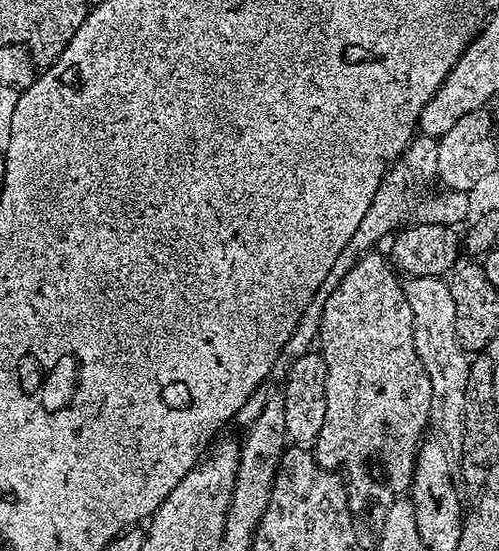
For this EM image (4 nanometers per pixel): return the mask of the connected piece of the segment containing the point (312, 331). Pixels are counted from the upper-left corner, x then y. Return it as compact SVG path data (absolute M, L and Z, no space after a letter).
M418 134L413 137L403 153L392 163L387 173L384 174L382 184L374 194L370 206L366 210L366 215L362 216L362 221L358 228L354 230L353 236L342 248L342 253L334 260L334 265L330 268L329 275L322 280L314 297L306 304L306 312L298 320L290 340L286 340L286 348L274 360L274 368L271 377L276 380L282 380L288 374L288 369L298 360L298 356L306 356L317 345L320 337L320 325L322 324L322 315L325 312L326 303L331 293L338 288L342 280L346 278L346 273L357 263L357 260L364 253L369 253L382 238L387 239L394 231L401 229L408 221L409 214L417 207L419 198L423 195L422 190L426 184L434 182L437 172L437 139Z

